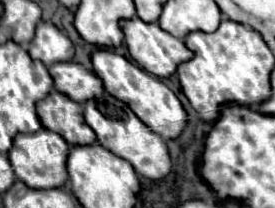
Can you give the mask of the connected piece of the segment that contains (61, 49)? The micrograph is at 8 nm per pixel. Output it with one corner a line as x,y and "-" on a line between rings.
40,21
36,35
28,45
28,53
32,59
40,59
46,67
50,67
58,61
72,61
74,45
54,23

